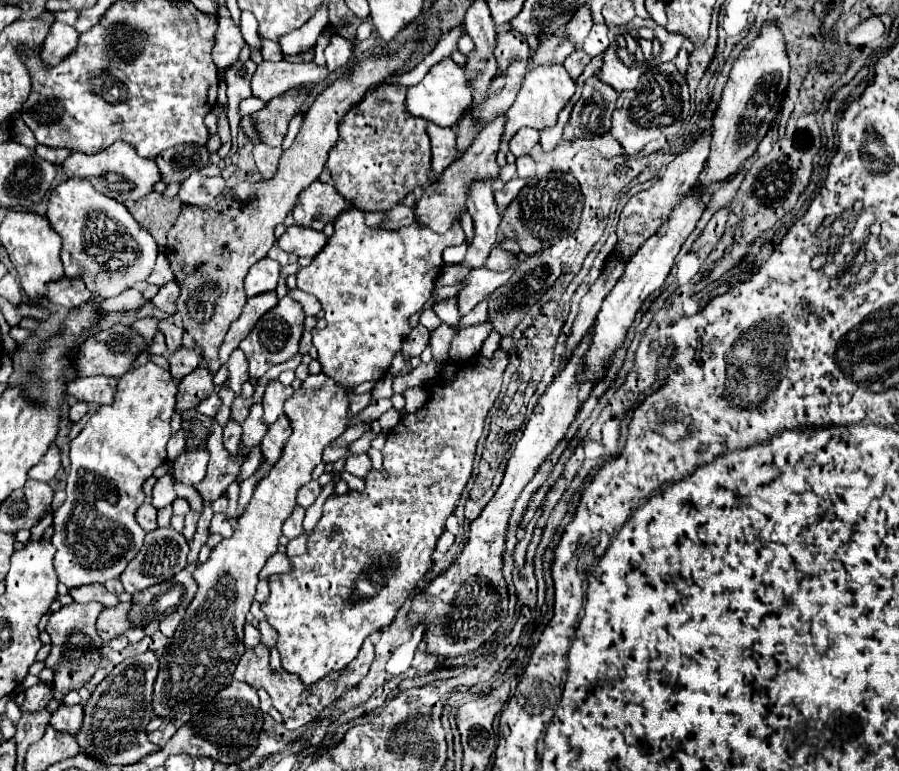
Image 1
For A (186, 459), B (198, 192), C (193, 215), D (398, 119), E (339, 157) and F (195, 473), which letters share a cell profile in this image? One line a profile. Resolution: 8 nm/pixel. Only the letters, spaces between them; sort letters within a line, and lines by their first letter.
A F
B
C
D E

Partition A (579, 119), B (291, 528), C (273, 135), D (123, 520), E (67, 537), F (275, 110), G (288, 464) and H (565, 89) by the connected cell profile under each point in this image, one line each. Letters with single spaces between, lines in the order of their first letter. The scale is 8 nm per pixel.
A
B
C F
D E
G
H

